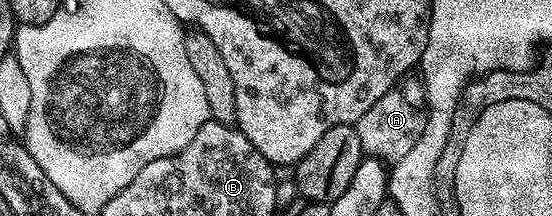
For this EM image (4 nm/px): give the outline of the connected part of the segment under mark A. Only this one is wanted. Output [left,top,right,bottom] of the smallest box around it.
[356,75,427,163]

